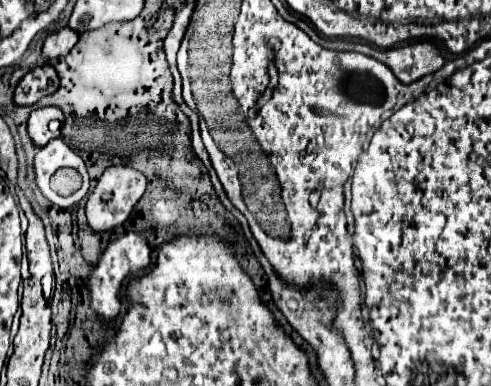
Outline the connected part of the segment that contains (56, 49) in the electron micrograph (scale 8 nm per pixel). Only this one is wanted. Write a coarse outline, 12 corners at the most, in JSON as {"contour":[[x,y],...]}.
{"contour":[[63,27],[43,45],[43,57],[67,55],[79,33]]}

